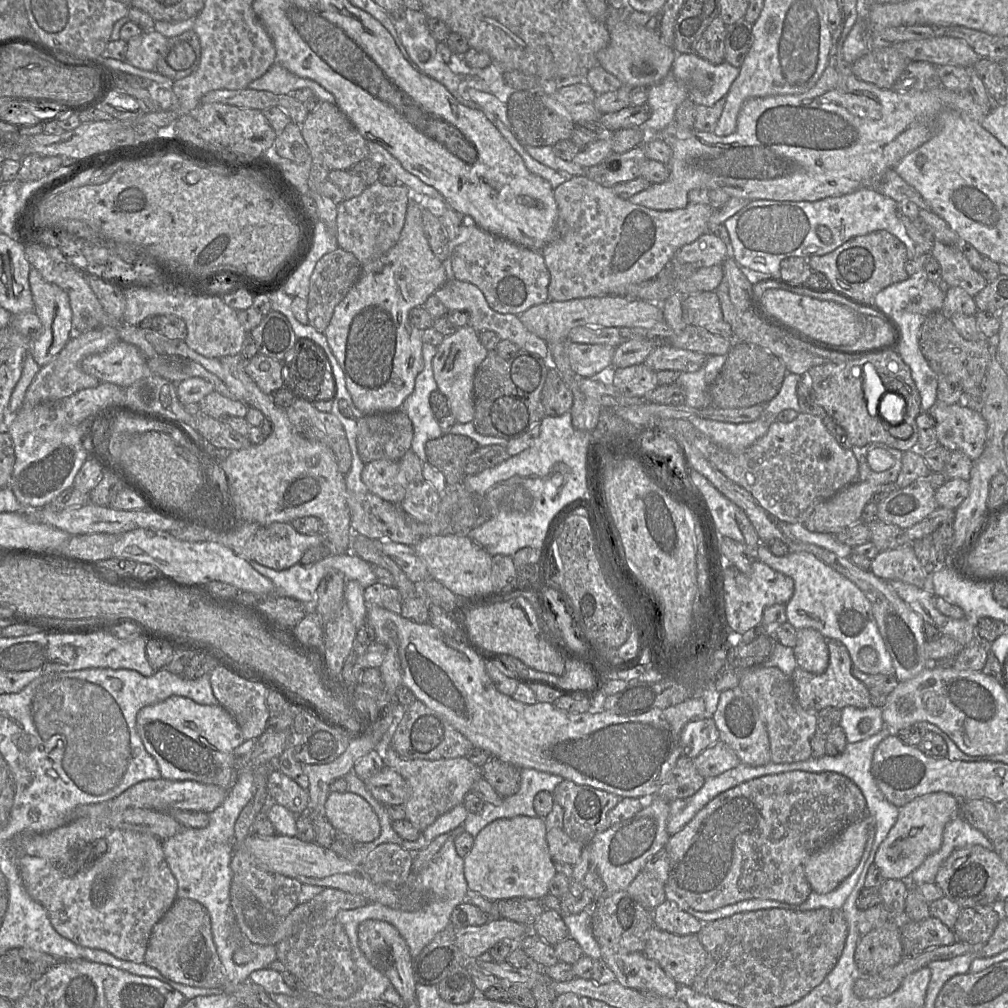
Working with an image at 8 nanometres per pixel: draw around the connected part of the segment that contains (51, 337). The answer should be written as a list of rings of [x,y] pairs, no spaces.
[[[33,267],[29,272],[29,285],[33,296],[34,312],[42,323],[41,334],[31,341],[30,352],[36,363],[42,367],[53,360],[74,335],[72,311],[67,293],[59,286],[46,281]]]

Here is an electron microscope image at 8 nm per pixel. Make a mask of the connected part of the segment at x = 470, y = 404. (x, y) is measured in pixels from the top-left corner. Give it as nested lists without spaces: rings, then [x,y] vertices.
[[[468,325],[457,327],[453,334],[444,336],[436,348],[432,368],[437,389],[446,397],[450,413],[458,423],[472,422],[474,418],[474,375],[488,351],[479,341],[478,332]]]

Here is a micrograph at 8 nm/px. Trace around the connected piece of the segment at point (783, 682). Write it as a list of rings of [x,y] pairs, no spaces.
[[[752,666],[741,670],[739,687],[751,697],[765,723],[771,762],[793,763],[812,757],[811,739],[816,734],[818,716],[801,706],[790,676],[777,667]]]

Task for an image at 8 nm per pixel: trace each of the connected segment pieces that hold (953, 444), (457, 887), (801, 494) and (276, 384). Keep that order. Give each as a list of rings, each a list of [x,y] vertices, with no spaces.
[[[937,401],[927,413],[935,419],[936,435],[941,446],[950,451],[961,451],[972,461],[982,455],[988,424],[979,411]]]
[[[446,841],[422,871],[410,874],[406,884],[420,893],[433,893],[437,900],[415,911],[395,909],[379,903],[369,903],[355,909],[340,910],[341,913],[345,913],[341,917],[345,918],[343,925],[350,940],[351,951],[355,951],[355,947],[360,949],[358,927],[366,920],[380,920],[394,926],[406,941],[412,959],[419,955],[438,933],[449,927],[452,911],[464,901],[468,893],[464,860],[457,854],[454,841]]]
[[[800,412],[788,423],[775,421],[764,436],[742,452],[730,452],[720,447],[695,428],[688,419],[663,419],[655,423],[654,428],[667,435],[685,457],[682,443],[689,443],[696,448],[721,473],[750,492],[762,508],[782,522],[803,524],[818,504],[859,481],[858,461],[853,452],[842,448],[824,426],[822,418],[811,414]]]
[[[257,353],[245,361],[245,372],[266,394],[284,387],[284,363]]]

